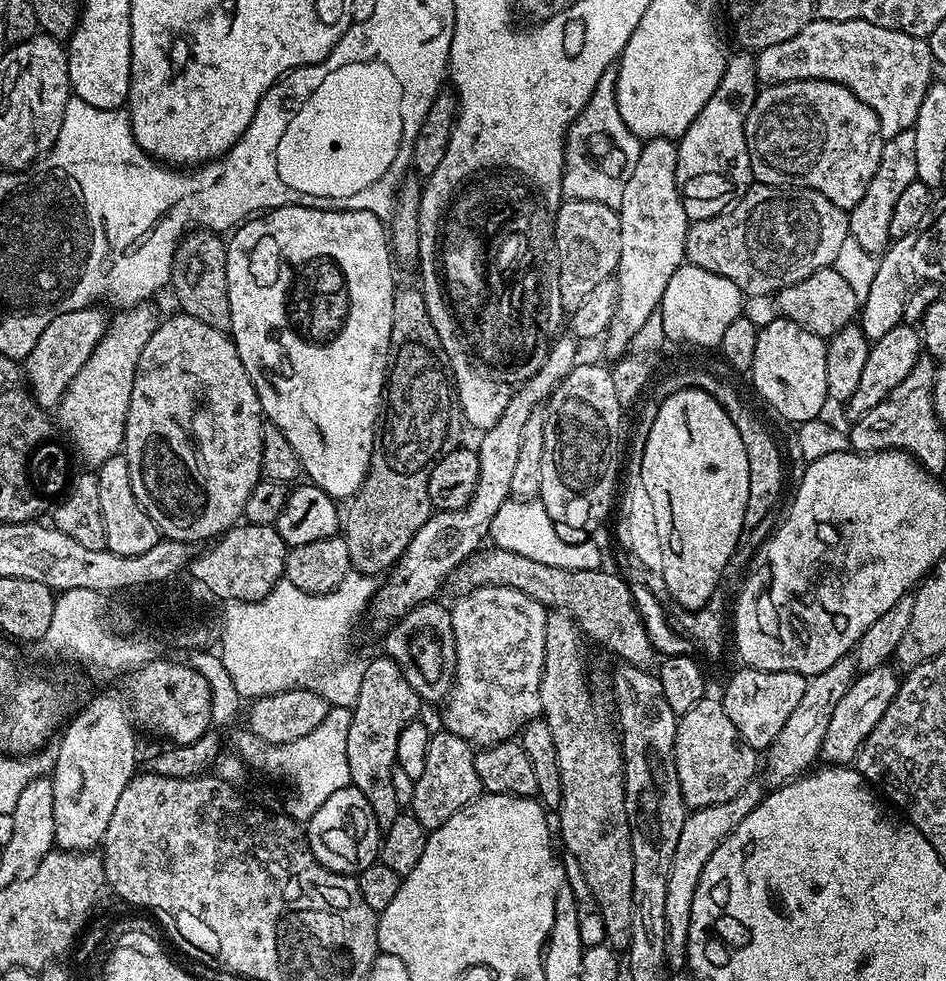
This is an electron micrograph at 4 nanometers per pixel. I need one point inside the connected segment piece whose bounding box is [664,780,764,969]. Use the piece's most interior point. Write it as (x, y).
(704, 829)

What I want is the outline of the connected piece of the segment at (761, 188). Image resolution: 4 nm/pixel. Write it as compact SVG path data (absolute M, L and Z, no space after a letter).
M756 184L728 211L689 223L684 247L687 263L730 278L748 298L771 297L815 271L833 267L838 249L850 234L849 213L809 188L799 189L796 200L788 196L783 188Z

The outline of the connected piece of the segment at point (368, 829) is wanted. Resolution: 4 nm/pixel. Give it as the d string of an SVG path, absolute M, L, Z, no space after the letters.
M351 786L342 790L334 790L316 813L306 821L308 845L322 866L331 872L358 874L366 870L366 866L377 863L382 843L382 829L378 818L374 818L374 810L370 810L370 802L366 802L366 794Z

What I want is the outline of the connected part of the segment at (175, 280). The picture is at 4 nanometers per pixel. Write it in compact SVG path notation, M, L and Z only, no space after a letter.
M196 230L185 235L180 242L173 262L171 287L176 287L176 300L180 303L179 311L190 318L198 318L198 322L206 322L206 326L214 326L214 330L227 333L231 326L230 298L227 292L226 258L228 250L225 241L217 233L209 230Z

